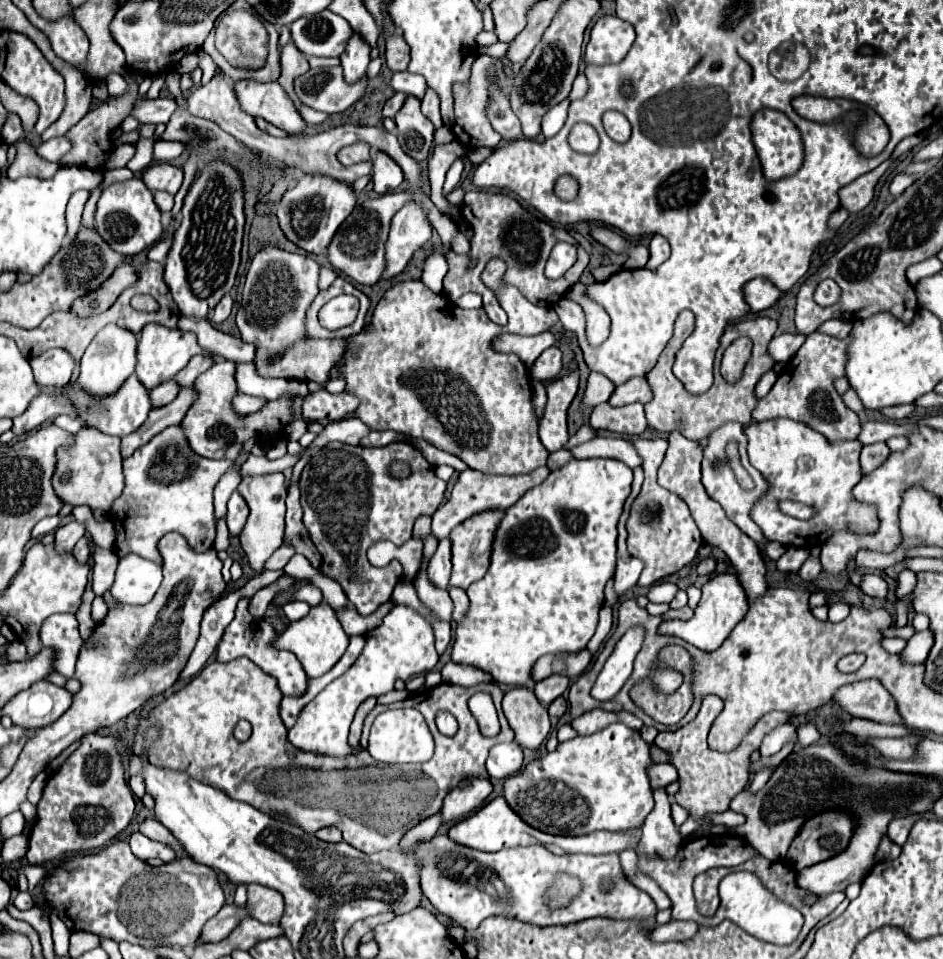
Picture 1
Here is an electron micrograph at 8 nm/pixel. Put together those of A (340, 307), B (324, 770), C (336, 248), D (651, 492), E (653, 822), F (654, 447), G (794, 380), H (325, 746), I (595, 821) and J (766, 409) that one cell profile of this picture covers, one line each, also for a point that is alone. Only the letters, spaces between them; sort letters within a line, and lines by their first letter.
A
B
C
D F
E
G J
H
I

